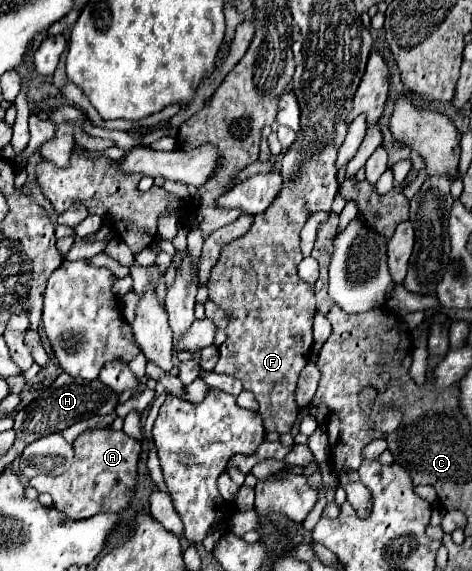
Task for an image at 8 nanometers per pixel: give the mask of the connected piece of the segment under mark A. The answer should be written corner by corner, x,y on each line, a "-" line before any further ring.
91,428
79,434
73,442
73,466
61,476
35,476
29,486
53,496
53,506
71,520
83,520
99,512
119,512
129,506
131,490
137,476
137,460
141,442
127,436
123,430

